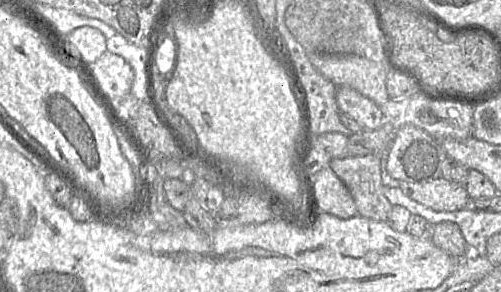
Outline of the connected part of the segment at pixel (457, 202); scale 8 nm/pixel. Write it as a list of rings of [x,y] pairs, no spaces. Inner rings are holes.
[[[441,177],[430,182],[401,181],[399,188],[411,199],[436,211],[466,208],[469,194],[464,184]]]

